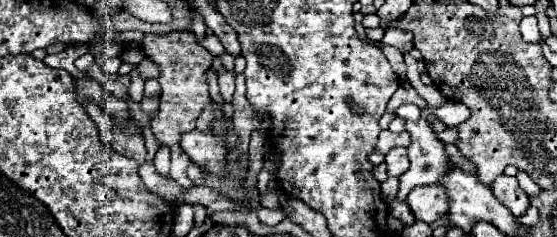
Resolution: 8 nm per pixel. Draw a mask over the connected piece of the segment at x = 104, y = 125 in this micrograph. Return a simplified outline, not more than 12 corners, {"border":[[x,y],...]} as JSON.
{"border":[[94,101],[85,109],[98,125],[100,141],[109,148],[113,140],[112,119]]}

